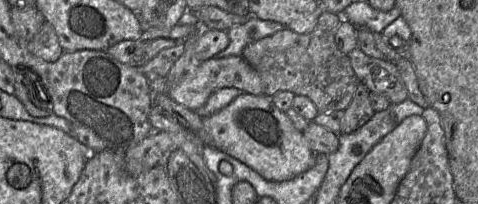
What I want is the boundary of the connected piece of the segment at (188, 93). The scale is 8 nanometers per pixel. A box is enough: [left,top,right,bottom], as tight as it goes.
[167,56,265,111]

